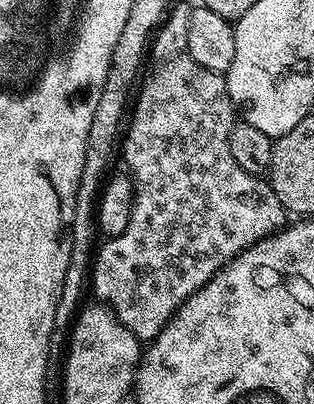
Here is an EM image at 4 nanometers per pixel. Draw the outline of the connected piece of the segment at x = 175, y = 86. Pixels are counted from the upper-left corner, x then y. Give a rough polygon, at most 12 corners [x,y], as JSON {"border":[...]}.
{"border":[[187,55],[139,86],[126,231],[95,300],[153,341],[283,229],[230,153],[221,74]]}

